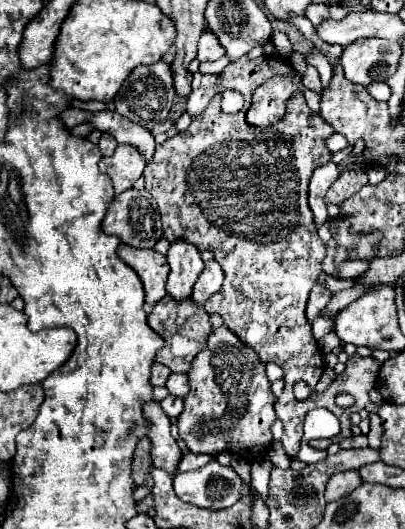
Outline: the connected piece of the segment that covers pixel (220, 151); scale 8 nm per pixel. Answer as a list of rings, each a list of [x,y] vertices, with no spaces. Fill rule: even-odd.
[[[242,55],[238,61],[232,61],[222,73],[220,73],[220,85],[224,89],[236,89],[244,97],[244,107],[236,115],[226,115],[220,109],[220,99],[222,93],[216,93],[208,107],[202,111],[202,115],[194,117],[190,127],[164,143],[156,145],[154,157],[146,163],[144,169],[144,179],[146,179],[146,189],[158,203],[158,211],[162,215],[164,223],[164,235],[168,241],[174,239],[186,239],[192,241],[198,251],[210,251],[214,259],[222,265],[224,271],[224,283],[218,293],[214,293],[206,301],[206,311],[216,313],[224,319],[224,325],[248,347],[252,347],[260,361],[264,365],[276,363],[284,371],[284,391],[280,399],[276,401],[276,415],[284,423],[284,437],[282,437],[282,447],[290,459],[294,459],[300,451],[302,443],[302,427],[304,427],[304,417],[310,409],[316,407],[326,407],[330,409],[338,419],[340,419],[340,435],[334,439],[316,439],[312,441],[314,449],[326,449],[330,443],[338,443],[344,437],[350,437],[350,413],[358,409],[368,409],[368,411],[378,411],[376,405],[368,399],[368,391],[376,385],[378,373],[380,373],[380,363],[372,357],[360,357],[354,355],[346,362],[344,372],[334,383],[324,391],[324,393],[314,393],[306,401],[298,401],[292,395],[292,387],[296,381],[304,381],[310,389],[318,383],[322,371],[320,371],[320,349],[316,339],[312,337],[308,329],[308,319],[306,319],[306,301],[312,285],[318,281],[318,275],[322,271],[322,259],[326,255],[324,243],[316,233],[316,223],[312,217],[312,211],[308,207],[308,181],[314,173],[316,167],[332,161],[332,153],[326,147],[326,139],[334,133],[334,129],[318,115],[314,113],[302,93],[294,93],[292,99],[286,105],[286,117],[280,121],[280,125],[274,125],[272,129],[252,129],[244,115],[250,107],[252,93],[258,85],[268,81],[276,73],[286,73],[292,67],[284,63],[282,59],[274,55],[262,55],[258,59],[248,59],[248,55]],[[236,145],[254,145],[250,153],[236,153]],[[340,393],[350,393],[354,397],[354,405],[348,409],[342,409],[336,405],[336,395]]]

